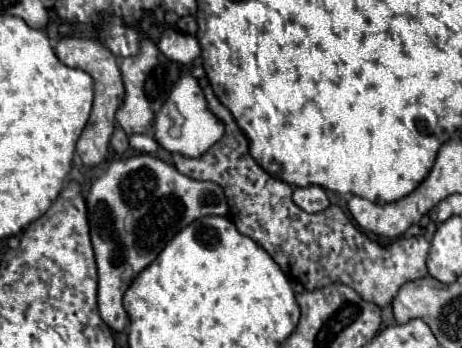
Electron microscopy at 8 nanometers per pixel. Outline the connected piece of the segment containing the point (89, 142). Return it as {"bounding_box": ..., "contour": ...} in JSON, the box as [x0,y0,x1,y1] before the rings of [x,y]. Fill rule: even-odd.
{"bounding_box":[55,37,125,167],"contour":[[[61,37],[57,47],[55,47],[55,53],[67,67],[83,69],[95,81],[93,111],[91,111],[87,127],[83,129],[83,133],[77,141],[77,153],[81,155],[83,165],[87,165],[87,167],[99,165],[107,155],[109,139],[111,139],[113,125],[115,125],[115,111],[119,109],[119,105],[123,103],[123,97],[125,97],[125,87],[123,87],[123,81],[121,81],[121,71],[117,67],[117,59],[101,41],[87,39],[87,37]]]}

